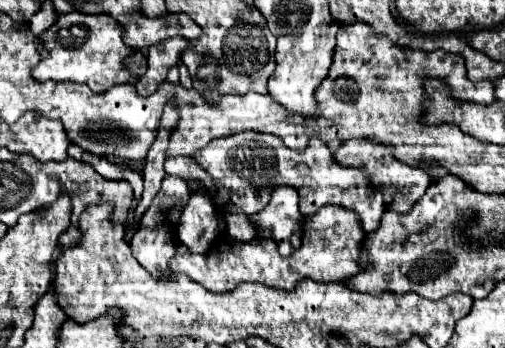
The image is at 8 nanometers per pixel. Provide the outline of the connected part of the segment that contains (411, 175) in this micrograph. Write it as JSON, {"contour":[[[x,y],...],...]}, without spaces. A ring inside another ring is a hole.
{"contour":[[[348,140],[344,142],[334,154],[332,154],[334,162],[338,162],[340,166],[346,168],[360,168],[368,178],[370,184],[374,186],[374,190],[382,190],[384,202],[386,202],[386,210],[398,212],[398,214],[408,214],[410,206],[414,206],[414,202],[418,202],[418,198],[422,198],[422,194],[426,192],[426,188],[430,186],[430,176],[424,170],[416,170],[410,168],[402,162],[398,162],[392,154],[390,146],[384,144],[376,144],[370,140]]]}

